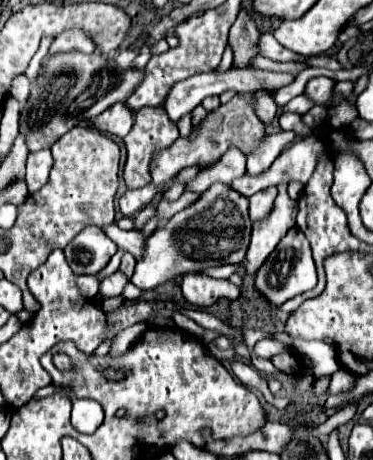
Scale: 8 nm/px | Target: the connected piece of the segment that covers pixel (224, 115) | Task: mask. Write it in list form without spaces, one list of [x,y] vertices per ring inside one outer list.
[[[249,93],[235,95],[227,105],[221,105],[217,111],[213,111],[213,115],[209,115],[197,131],[193,129],[191,137],[187,137],[187,139],[179,137],[167,149],[155,151],[151,157],[151,185],[161,189],[161,187],[165,187],[165,183],[173,181],[173,177],[185,167],[215,163],[229,149],[229,145],[239,147],[243,153],[249,153],[251,149],[255,149],[261,135],[265,135],[265,125],[253,113],[249,97],[251,97]]]

